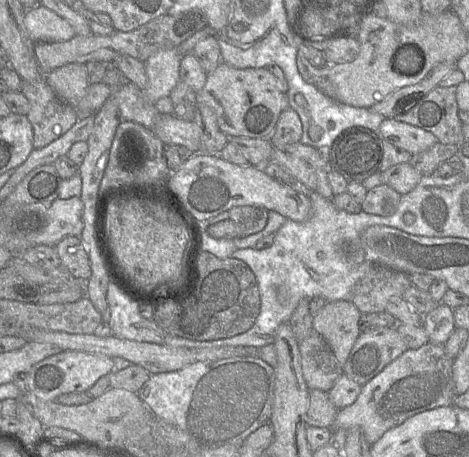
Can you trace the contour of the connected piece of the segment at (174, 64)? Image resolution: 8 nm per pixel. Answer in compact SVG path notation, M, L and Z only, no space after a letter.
M176 48L159 50L146 61L147 85L142 89L144 97L151 103L156 103L162 97L167 97L180 81L180 54Z

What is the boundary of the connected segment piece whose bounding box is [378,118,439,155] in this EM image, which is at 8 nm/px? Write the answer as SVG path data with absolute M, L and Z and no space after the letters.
M385 118L378 132L383 139L411 155L425 151L439 142L431 132L393 118Z

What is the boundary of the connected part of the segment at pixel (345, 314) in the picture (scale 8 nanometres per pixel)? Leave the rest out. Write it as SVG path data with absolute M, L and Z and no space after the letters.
M337 300L327 302L313 317L314 331L329 344L342 367L361 333L361 315L350 300Z

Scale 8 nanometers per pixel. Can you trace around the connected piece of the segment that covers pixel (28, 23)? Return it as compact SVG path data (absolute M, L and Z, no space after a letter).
M41 4L27 10L24 25L27 37L32 43L62 42L76 35L66 20Z

